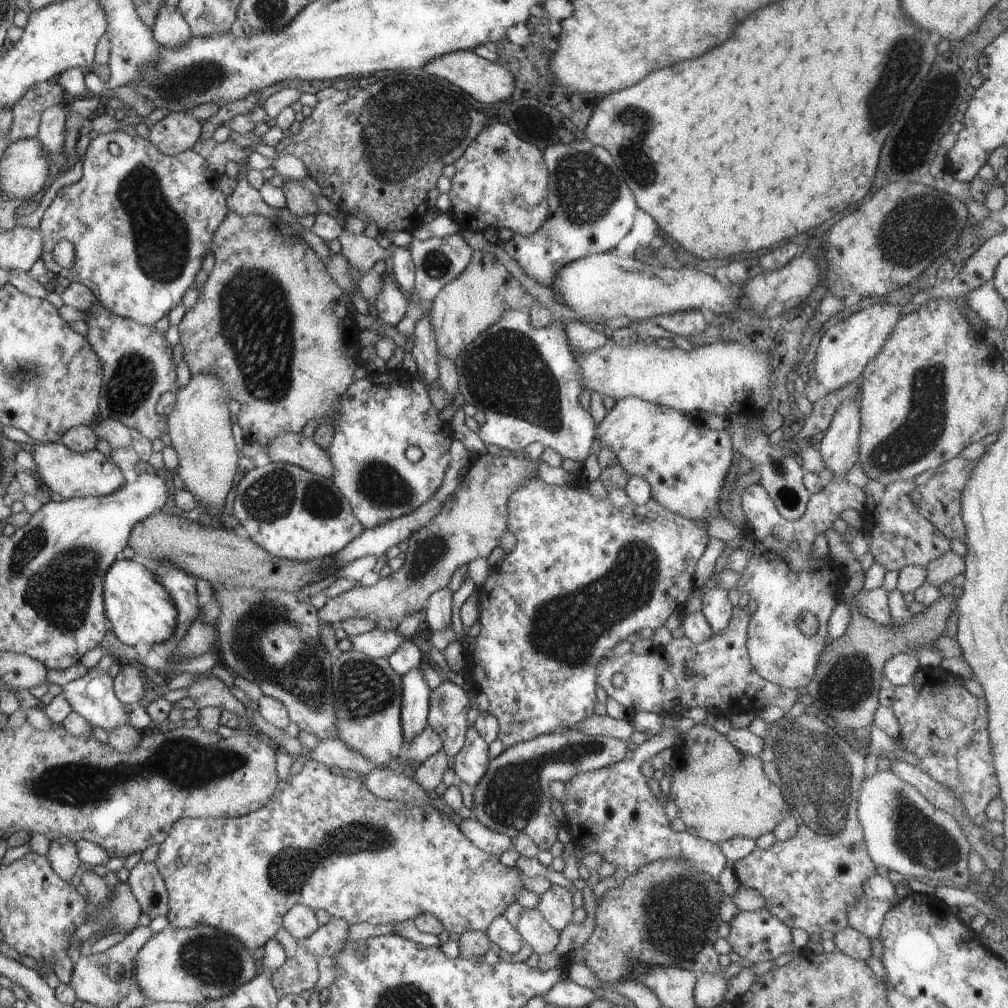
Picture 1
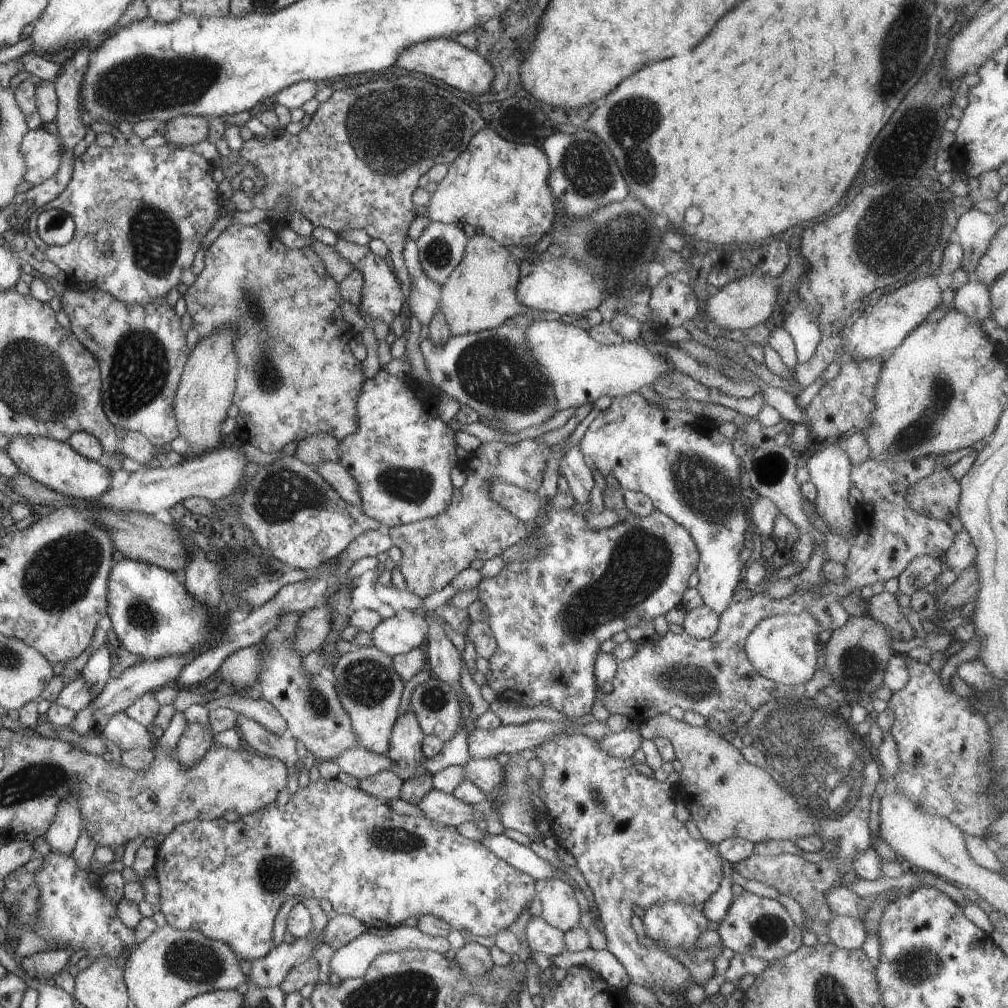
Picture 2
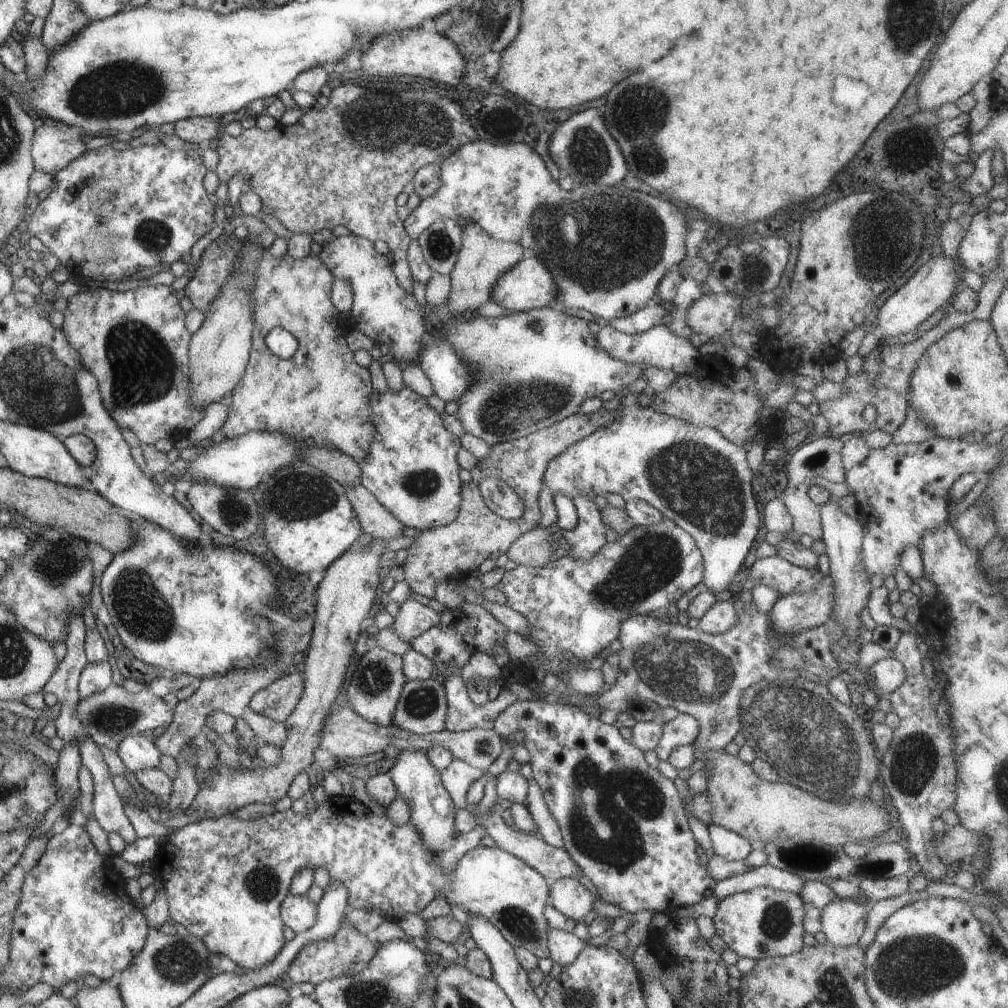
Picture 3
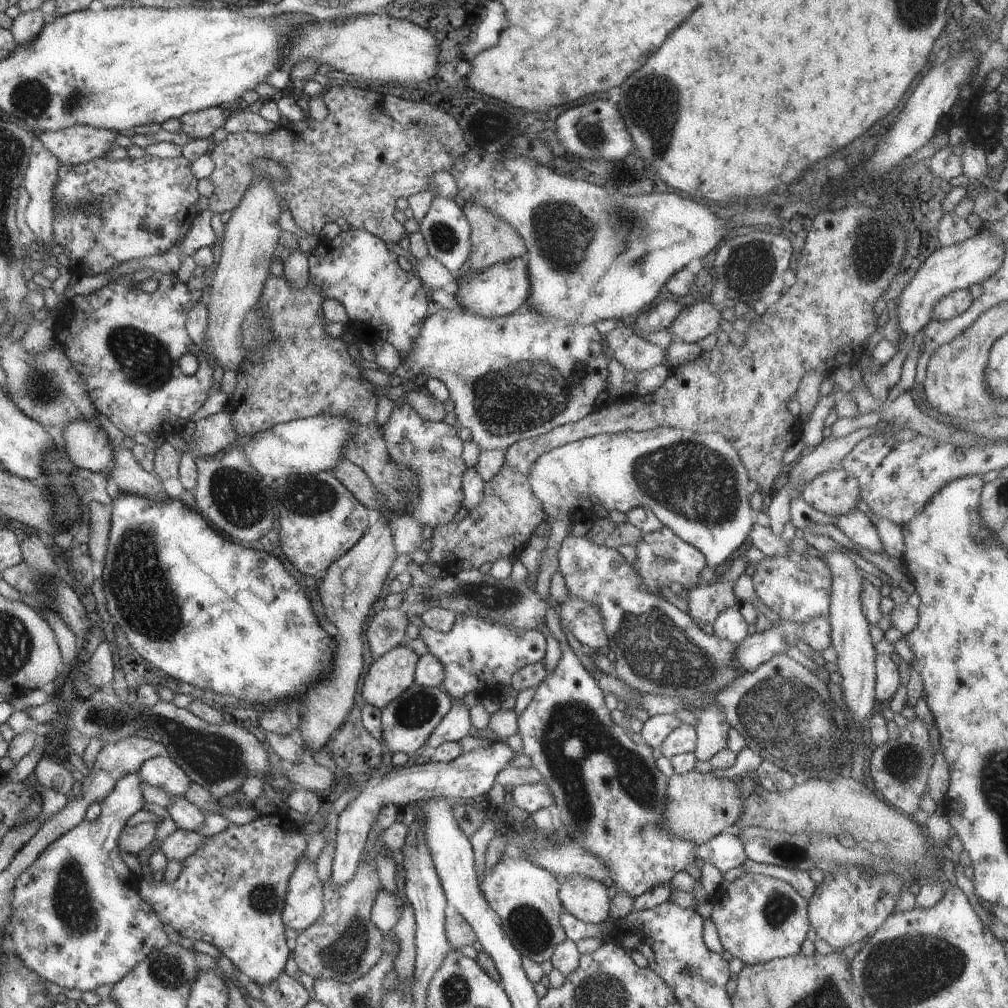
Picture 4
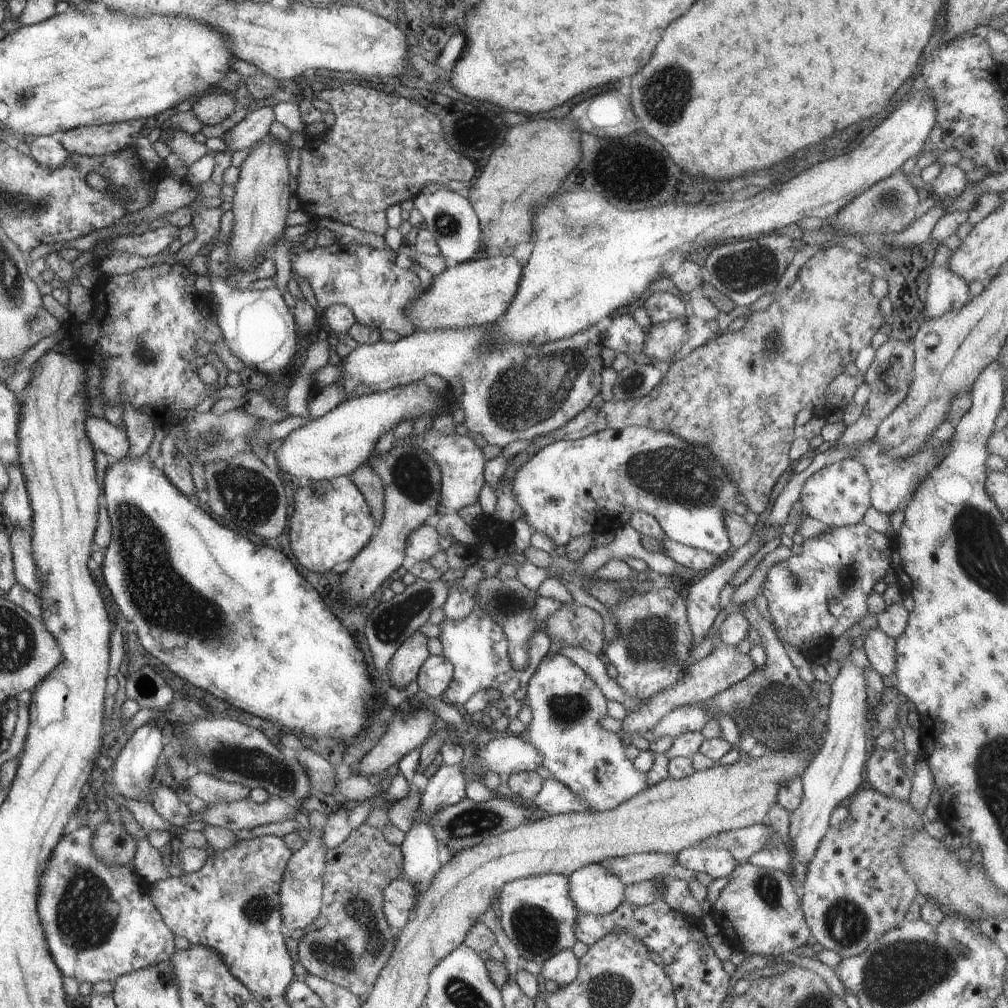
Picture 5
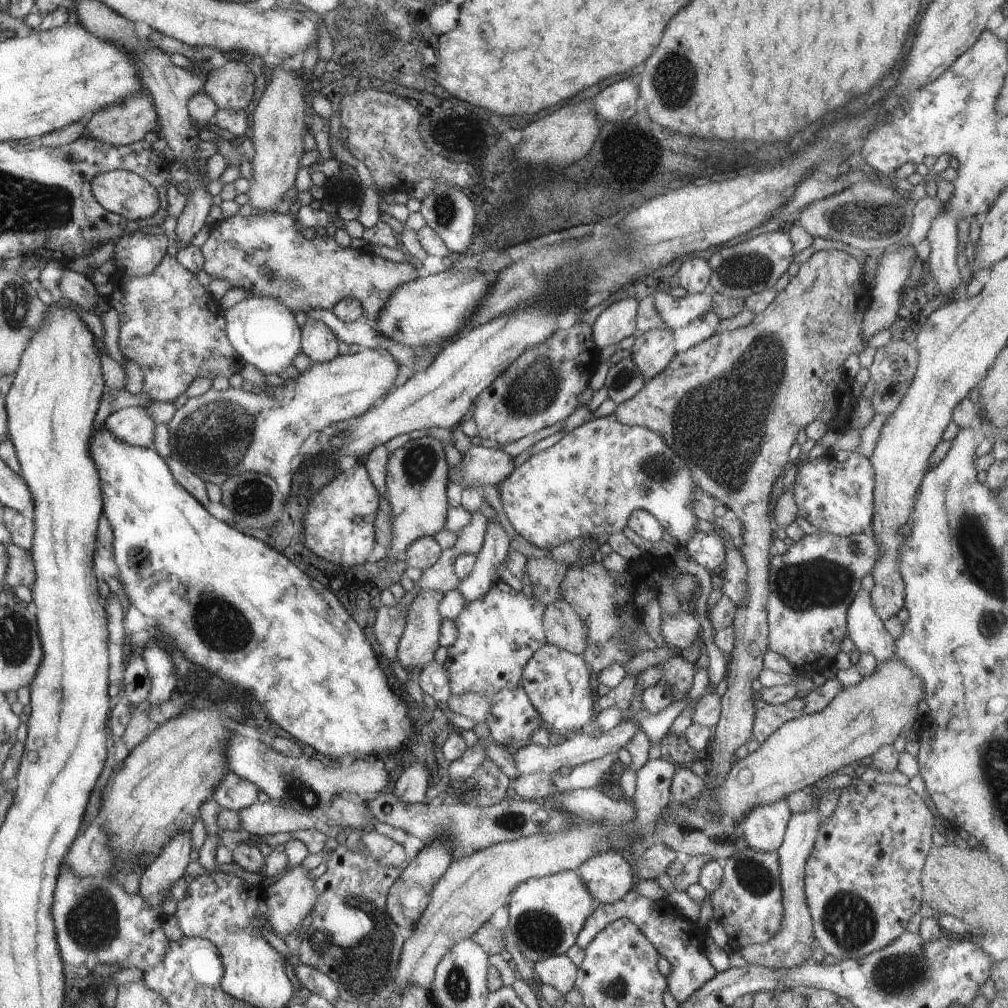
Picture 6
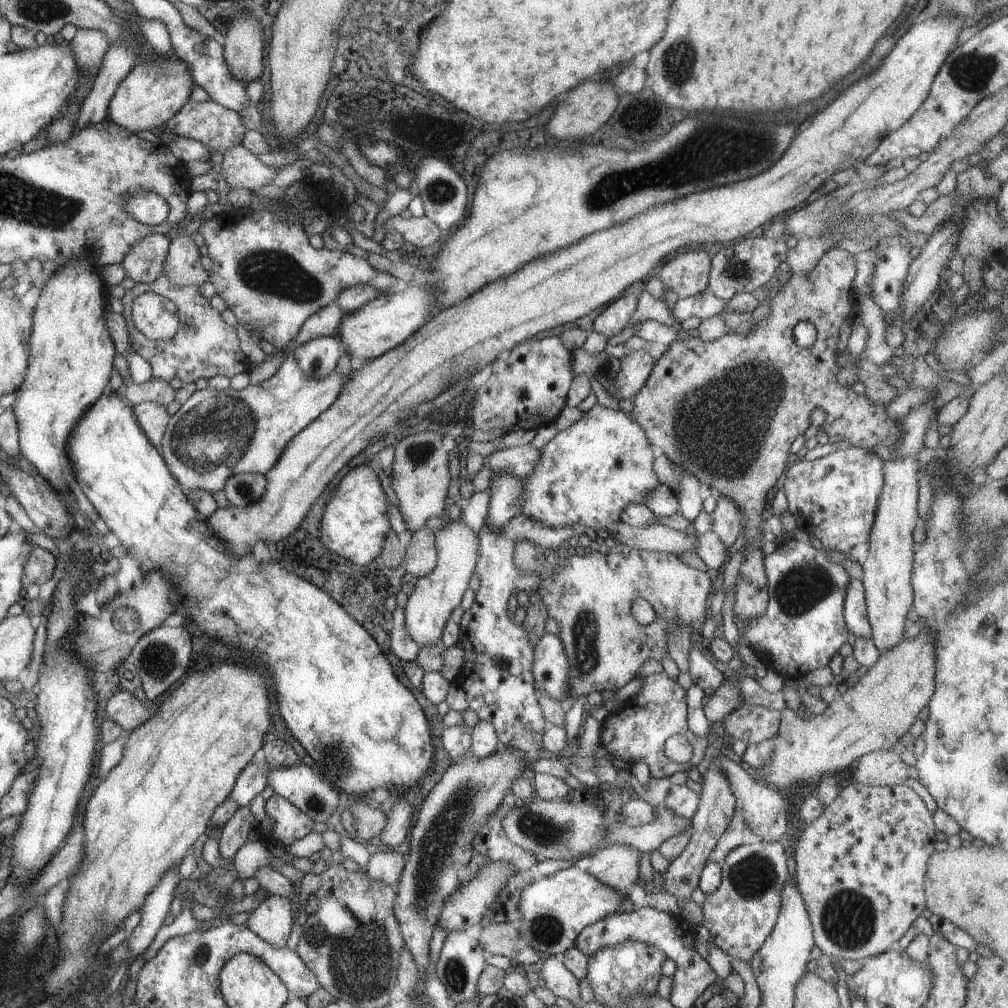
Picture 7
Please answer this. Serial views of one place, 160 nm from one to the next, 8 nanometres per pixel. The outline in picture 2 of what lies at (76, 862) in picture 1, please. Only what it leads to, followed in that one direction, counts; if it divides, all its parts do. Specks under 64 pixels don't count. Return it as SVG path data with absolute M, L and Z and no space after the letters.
M66 796L61 804L61 810L54 819L48 834L45 836L50 846L50 852L61 853L62 856L70 856L74 851L78 838L82 831L82 818L78 808L76 796Z

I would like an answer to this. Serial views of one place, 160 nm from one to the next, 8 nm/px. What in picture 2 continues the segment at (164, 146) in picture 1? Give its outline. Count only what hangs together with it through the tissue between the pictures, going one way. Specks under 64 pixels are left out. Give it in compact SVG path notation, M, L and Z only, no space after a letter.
M178 116L166 122L164 137L169 145L176 148L193 146L208 138L208 118L198 116Z

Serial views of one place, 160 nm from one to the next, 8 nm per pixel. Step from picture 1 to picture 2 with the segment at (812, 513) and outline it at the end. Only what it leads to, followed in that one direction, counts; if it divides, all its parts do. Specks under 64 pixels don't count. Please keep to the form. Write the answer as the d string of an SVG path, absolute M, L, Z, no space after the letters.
M810 612L772 614L762 618L745 641L745 654L762 677L788 686L806 684L814 678L822 661L818 656L821 627Z

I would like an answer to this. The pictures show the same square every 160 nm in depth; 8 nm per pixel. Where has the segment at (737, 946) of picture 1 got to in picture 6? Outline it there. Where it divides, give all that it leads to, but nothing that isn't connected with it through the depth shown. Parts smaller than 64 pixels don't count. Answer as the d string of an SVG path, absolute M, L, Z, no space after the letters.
M749 846L723 860L723 879L718 888L712 892L710 900L713 917L724 928L729 942L735 950L751 944L764 944L780 931L783 904L781 876L779 873L779 856L777 851L760 852Z

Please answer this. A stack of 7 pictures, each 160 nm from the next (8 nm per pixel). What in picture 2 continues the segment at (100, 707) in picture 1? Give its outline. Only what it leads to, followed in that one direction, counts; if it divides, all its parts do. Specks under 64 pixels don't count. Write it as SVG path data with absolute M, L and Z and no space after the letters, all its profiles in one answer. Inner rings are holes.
M106 646L98 648L90 656L90 660L86 662L86 666L82 670L82 678L88 682L88 686L92 690L92 700L96 700L98 694L110 682L110 668L112 668L112 654L110 654ZM125 711L116 712L108 718L108 724L104 726L102 734L106 740L114 742L121 750L128 748L144 748L144 750L154 750L154 736L151 728L138 724L132 720Z

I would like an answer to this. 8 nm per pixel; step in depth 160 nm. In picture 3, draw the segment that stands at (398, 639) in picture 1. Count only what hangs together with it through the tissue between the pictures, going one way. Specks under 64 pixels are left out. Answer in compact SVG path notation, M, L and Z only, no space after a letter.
M413 597L400 604L400 611L390 628L394 629L401 640L410 644L412 639L437 626L440 618L440 614L427 606L424 600Z

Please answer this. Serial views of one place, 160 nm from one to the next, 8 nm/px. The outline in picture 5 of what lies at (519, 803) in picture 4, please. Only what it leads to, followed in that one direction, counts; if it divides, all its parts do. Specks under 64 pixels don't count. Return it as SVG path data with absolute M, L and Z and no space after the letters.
M544 779L542 789L532 798L537 815L562 815L588 811L586 804L570 788L555 779Z

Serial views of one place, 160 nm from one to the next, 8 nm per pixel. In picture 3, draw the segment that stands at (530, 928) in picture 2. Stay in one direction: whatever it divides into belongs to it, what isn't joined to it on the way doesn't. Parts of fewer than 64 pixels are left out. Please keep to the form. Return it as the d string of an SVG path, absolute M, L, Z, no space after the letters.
M552 926L546 928L546 946L550 952L550 959L553 964L558 964L562 968L570 966L589 944L590 942L580 940L573 933L557 930Z

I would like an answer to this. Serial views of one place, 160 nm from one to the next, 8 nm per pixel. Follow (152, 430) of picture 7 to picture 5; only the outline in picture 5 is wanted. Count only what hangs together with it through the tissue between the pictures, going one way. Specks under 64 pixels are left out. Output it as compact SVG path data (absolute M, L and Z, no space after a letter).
M90 416L89 420L85 421L85 428L94 452L102 452L109 458L114 457L118 460L128 456L129 442L124 428L94 416Z

